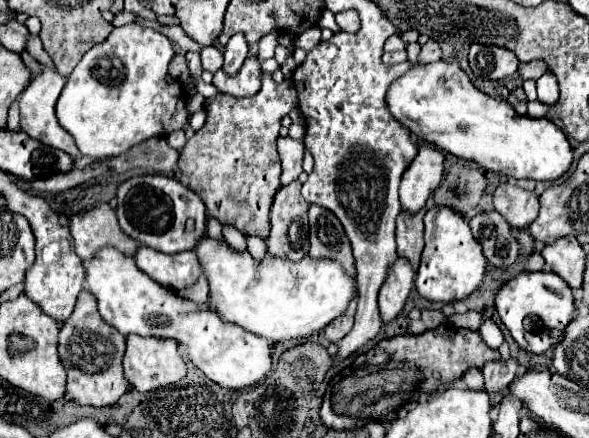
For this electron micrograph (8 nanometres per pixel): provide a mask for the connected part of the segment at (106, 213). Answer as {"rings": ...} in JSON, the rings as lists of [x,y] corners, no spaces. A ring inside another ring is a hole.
{"rings":[[[99,203],[89,211],[73,215],[69,229],[75,241],[75,251],[83,261],[91,259],[91,255],[105,245],[113,245],[131,257],[139,247],[133,237],[127,237],[119,229],[119,221],[109,203]]]}

